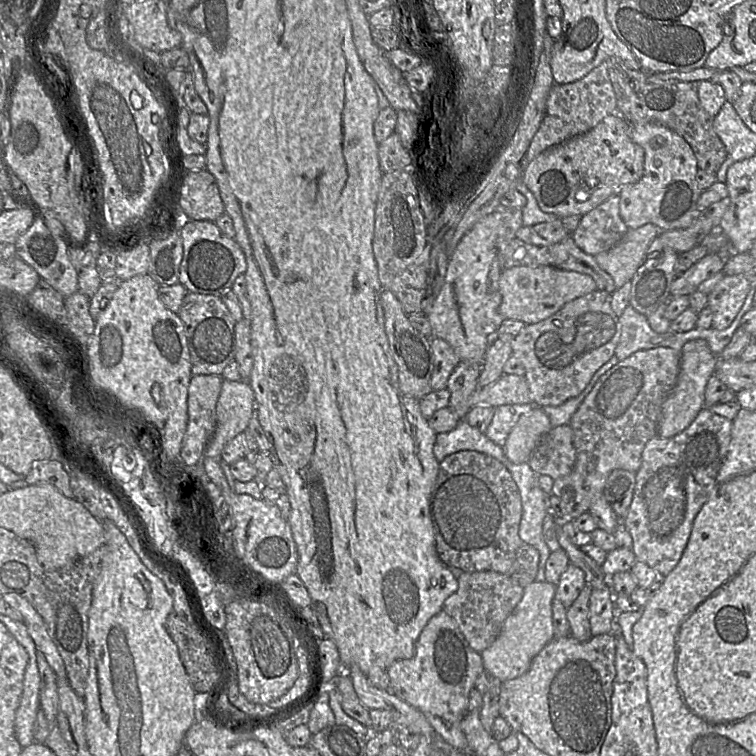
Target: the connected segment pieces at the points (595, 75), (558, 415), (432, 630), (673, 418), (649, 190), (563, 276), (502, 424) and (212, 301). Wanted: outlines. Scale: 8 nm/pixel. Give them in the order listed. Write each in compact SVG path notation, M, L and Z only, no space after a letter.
M605 63L595 67L583 78L568 83L554 84L551 88L546 111L539 129L521 160L522 172L540 154L574 136L596 127L604 118L617 112L616 95Z
M613 356L608 362L606 362L596 371L585 389L576 397L568 399L559 406L541 407L548 415L551 425L556 427L563 424L570 424L572 416L577 411L578 407L584 401L586 396L591 392L598 379L618 362L619 360Z
M444 610L431 617L421 631L413 657L396 661L386 669L394 695L421 711L435 732L461 752L468 752L461 721L469 712L470 691L484 671L481 654L470 647L456 622Z
M703 339L686 342L680 353L680 373L677 383L662 405L657 428L657 436L661 438L670 438L684 431L705 407L707 382L714 375L715 367L720 358L710 350L707 342Z
M656 123L632 124L631 139L644 149L644 173L638 182L624 186L618 194L624 223L630 229L654 224L662 231L690 227L702 215L697 206L702 191L696 181L697 158L689 143L673 130Z
M515 266L504 269L499 278L502 300L498 308L504 319L514 319L526 325L538 323L555 314L568 302L597 289L593 278L587 274L568 271L553 266Z
M532 403L496 407L493 419L485 431L486 436L497 445L503 447L509 433L518 423L519 419L535 407L537 406Z
M188 292L177 314L184 325L192 375L222 375L224 368L235 358L237 320L221 296Z

